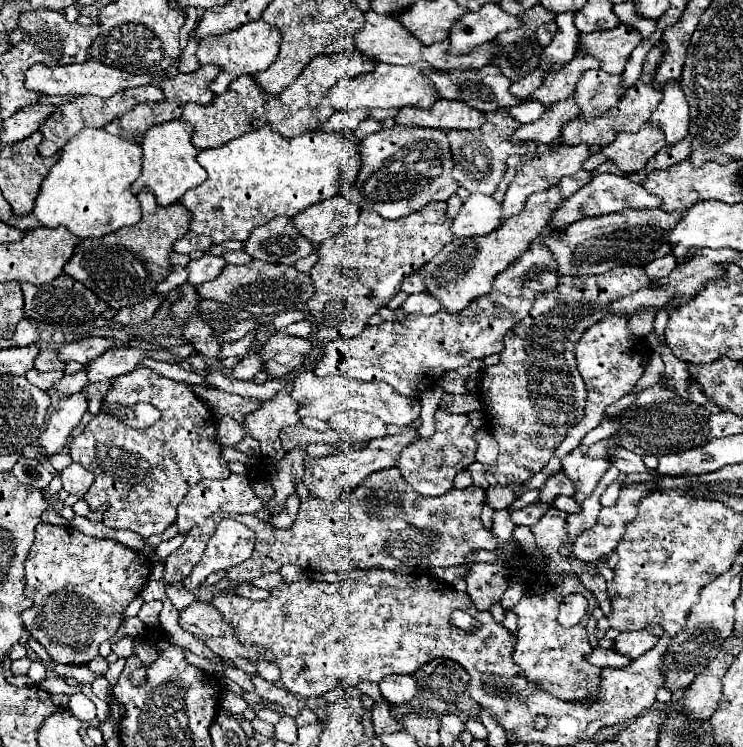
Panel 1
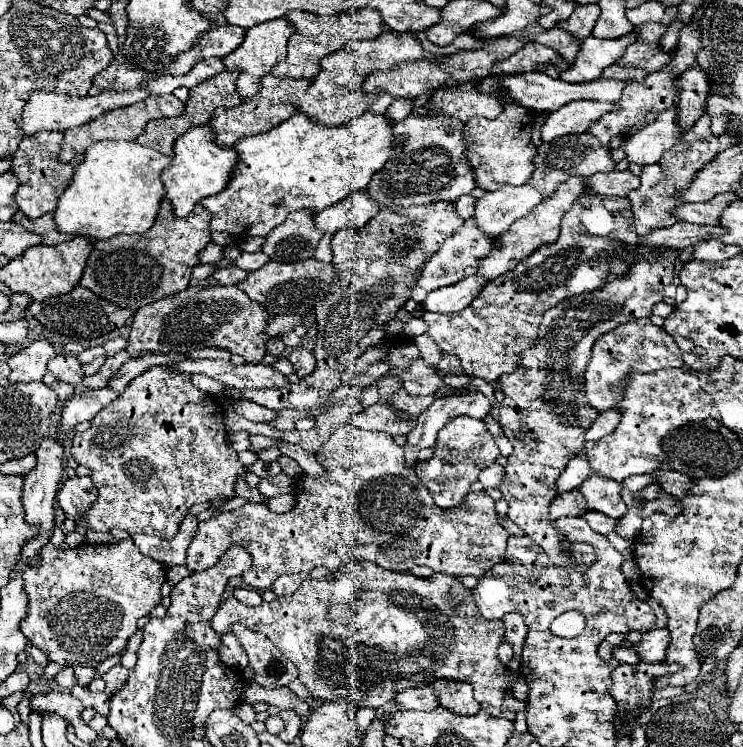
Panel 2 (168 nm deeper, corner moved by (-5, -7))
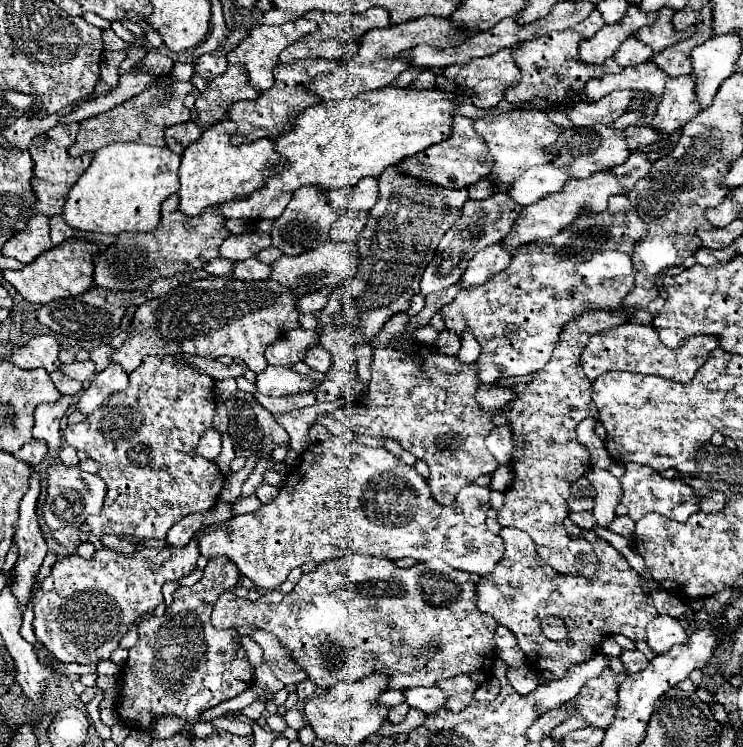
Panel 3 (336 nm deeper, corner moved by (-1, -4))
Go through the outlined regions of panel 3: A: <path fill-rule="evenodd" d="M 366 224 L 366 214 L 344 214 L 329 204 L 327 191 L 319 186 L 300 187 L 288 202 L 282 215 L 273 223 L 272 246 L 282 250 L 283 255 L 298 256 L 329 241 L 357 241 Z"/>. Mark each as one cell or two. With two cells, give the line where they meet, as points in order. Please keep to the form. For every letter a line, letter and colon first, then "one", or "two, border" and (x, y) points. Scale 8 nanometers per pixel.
A: two, border (343, 214), (331, 225), (330, 240)

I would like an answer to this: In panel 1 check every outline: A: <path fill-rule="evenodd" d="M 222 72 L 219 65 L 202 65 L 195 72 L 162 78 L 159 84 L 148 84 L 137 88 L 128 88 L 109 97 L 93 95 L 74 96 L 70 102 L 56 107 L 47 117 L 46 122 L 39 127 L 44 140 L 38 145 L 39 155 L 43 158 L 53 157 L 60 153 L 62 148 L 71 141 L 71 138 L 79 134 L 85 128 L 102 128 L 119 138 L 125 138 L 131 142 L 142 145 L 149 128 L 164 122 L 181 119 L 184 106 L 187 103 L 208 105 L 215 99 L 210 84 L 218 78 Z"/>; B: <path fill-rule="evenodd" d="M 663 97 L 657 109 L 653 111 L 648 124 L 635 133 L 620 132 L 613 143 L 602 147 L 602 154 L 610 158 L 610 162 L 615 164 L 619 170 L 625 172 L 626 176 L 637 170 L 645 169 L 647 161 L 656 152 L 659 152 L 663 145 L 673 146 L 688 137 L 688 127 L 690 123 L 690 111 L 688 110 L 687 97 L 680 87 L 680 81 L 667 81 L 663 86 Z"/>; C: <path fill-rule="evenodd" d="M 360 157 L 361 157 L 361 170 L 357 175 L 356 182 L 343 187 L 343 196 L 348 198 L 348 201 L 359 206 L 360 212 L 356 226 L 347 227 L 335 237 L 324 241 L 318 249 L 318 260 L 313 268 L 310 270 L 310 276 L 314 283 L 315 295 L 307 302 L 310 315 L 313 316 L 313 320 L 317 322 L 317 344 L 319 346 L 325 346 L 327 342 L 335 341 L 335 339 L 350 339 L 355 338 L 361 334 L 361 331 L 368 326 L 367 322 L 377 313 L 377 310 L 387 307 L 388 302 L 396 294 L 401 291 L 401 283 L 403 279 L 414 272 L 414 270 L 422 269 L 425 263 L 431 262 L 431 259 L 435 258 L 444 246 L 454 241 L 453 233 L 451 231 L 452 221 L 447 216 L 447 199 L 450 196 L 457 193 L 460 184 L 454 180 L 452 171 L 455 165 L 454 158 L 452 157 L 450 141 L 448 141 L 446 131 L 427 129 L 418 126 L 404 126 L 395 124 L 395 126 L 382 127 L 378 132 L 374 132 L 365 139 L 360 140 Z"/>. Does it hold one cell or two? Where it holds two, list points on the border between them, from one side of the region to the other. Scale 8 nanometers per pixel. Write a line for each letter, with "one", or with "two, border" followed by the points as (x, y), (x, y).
A: two, border (159, 84), (164, 94), (160, 101), (138, 103), (115, 117), (104, 128)
B: two, border (649, 123), (653, 124), (663, 134), (665, 143)
C: two, border (446, 201), (430, 202), (412, 213), (395, 219), (386, 219), (373, 210), (362, 211)

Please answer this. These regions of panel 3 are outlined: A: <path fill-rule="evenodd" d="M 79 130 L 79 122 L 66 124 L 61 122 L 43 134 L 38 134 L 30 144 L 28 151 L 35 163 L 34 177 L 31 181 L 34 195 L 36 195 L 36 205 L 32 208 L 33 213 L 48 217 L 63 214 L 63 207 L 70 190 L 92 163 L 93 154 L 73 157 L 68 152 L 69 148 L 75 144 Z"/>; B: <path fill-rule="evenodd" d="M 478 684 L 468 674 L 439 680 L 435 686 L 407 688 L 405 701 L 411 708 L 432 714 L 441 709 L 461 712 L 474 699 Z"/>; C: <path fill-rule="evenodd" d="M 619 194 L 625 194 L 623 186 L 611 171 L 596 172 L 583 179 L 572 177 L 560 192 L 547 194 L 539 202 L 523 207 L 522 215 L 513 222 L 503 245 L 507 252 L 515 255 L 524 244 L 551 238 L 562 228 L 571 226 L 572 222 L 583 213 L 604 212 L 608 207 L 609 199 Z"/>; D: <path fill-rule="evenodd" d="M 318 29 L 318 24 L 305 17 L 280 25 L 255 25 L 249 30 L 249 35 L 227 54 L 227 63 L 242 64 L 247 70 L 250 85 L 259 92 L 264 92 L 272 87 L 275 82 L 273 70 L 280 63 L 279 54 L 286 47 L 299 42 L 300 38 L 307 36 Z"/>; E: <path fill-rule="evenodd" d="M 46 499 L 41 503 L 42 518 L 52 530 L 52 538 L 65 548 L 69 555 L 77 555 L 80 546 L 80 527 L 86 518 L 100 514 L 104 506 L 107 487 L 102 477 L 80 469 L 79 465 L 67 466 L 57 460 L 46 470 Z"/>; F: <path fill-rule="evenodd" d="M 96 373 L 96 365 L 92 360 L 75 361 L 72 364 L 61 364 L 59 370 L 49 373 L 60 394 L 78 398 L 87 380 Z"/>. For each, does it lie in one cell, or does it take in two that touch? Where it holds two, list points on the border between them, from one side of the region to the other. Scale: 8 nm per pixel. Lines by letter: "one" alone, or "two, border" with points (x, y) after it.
A: one
B: two, border (435, 685), (447, 696), (444, 704), (445, 708)
C: one
D: one
E: two, border (80, 526), (67, 525), (52, 531)
F: two, border (59, 370), (72, 378), (84, 383)

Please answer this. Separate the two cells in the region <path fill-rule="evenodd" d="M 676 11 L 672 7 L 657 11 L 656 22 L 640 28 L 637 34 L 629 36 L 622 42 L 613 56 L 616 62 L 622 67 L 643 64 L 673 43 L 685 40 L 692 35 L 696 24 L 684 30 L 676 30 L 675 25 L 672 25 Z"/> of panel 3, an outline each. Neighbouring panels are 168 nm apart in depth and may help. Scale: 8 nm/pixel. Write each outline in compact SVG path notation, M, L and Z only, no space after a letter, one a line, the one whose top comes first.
M672 7L661 8L657 11L656 22L638 30L639 40L650 46L655 54L663 52L665 48L672 46L675 42L685 40L695 32L696 24L684 30L676 30L675 25L672 25L676 11Z
M633 34L622 42L613 57L620 66L628 67L648 62L653 55L652 48L640 41L637 34Z

